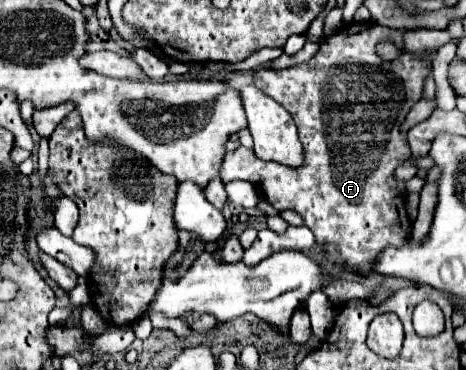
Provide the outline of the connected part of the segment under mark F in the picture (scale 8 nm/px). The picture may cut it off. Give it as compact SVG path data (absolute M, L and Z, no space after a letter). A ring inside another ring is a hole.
M372 22L350 24L348 30L340 30L334 36L322 40L320 50L310 62L296 64L284 70L262 68L254 72L254 86L264 94L272 96L278 104L292 112L298 126L300 140L304 144L304 164L298 168L280 166L274 162L264 162L254 156L246 146L238 146L234 152L226 152L220 166L220 180L226 184L230 180L248 180L260 186L266 200L276 210L296 210L304 224L314 232L318 246L334 244L336 256L344 268L368 276L374 270L378 256L388 248L402 248L410 238L410 220L406 216L406 190L404 182L394 180L392 170L408 160L410 148L406 138L400 136L400 122L408 114L414 102L422 98L422 82L428 76L428 64L412 54L400 54L396 60L386 62L378 56L376 46L382 40L402 46L402 32L390 30ZM336 100L368 100L358 104L340 104Z

